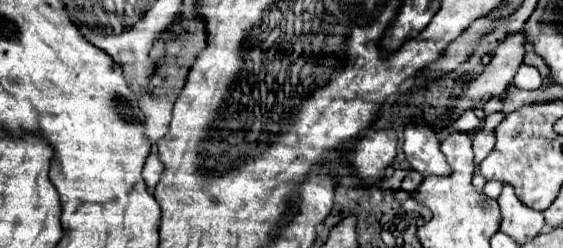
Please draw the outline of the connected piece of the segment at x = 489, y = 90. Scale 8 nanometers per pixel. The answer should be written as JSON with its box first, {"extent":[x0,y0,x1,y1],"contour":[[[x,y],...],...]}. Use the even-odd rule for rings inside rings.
{"extent":[451,30,525,118],"contour":[[[525,30],[509,34],[495,50],[493,60],[487,64],[483,74],[469,82],[469,86],[463,90],[463,94],[457,98],[457,110],[451,114],[451,118],[459,118],[467,108],[483,106],[489,98],[499,96],[507,90],[507,86],[513,82],[513,76],[517,68],[523,64],[525,56]]]}

